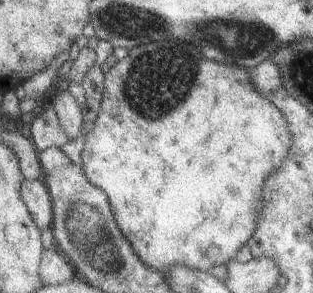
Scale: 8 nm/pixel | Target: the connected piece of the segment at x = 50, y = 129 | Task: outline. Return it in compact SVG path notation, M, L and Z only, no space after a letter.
M47 109L33 119L33 125L29 125L29 141L31 139L37 153L43 149L61 149L69 141L67 133L61 131L57 113L53 109Z

